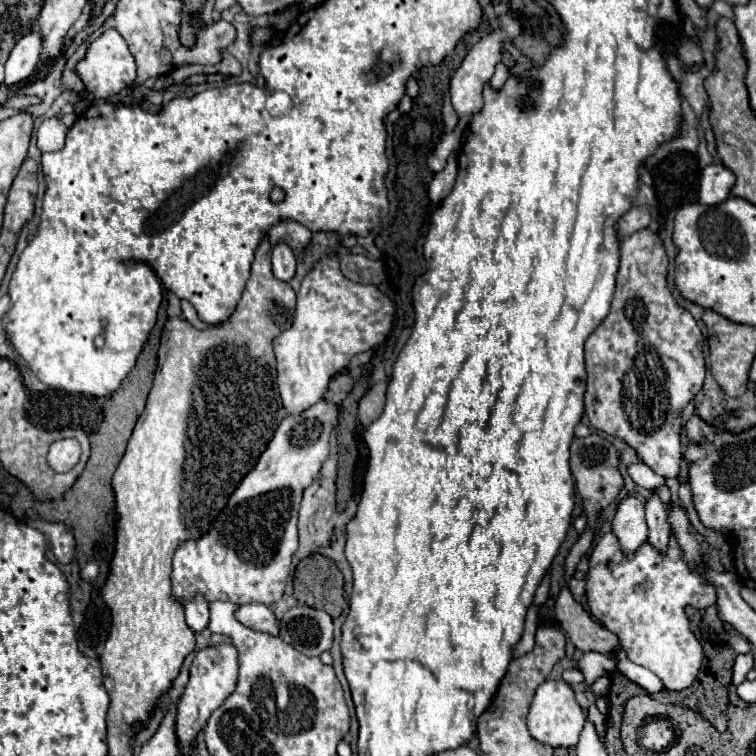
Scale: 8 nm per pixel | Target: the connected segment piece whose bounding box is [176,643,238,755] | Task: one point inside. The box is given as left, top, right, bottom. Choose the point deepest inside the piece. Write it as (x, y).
(213, 675)

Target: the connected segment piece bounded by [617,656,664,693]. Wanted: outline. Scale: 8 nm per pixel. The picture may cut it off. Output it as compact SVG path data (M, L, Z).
M622 657L617 661L619 671L642 687L648 693L658 693L664 689L662 681L659 677L648 669L632 663L627 657Z

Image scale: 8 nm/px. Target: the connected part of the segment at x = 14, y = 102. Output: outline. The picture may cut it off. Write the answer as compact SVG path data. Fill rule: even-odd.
M16 95L16 97L10 97L10 99L6 99L2 105L7 105L8 107L12 107L12 109L24 109L24 107L28 107L28 105L32 105L32 103L38 103L40 99L38 97L26 97L26 95Z

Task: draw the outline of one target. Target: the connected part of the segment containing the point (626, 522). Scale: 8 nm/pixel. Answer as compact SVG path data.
M630 495L618 503L618 509L612 521L612 531L620 539L622 551L626 555L632 555L642 543L646 543L648 529L644 519L644 503L638 497Z

